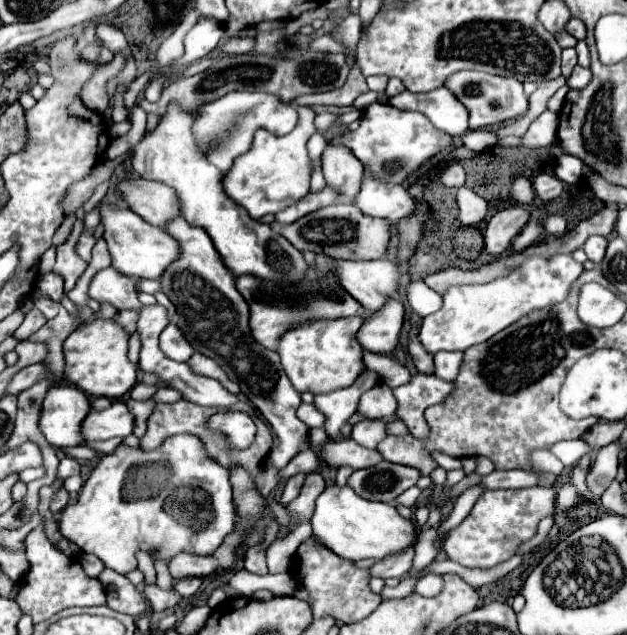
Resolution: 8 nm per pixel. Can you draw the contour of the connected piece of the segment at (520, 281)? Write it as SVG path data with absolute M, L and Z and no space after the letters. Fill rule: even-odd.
M556 255L552 259L530 257L508 277L494 279L486 285L462 285L452 287L444 293L444 305L432 315L424 317L420 327L420 343L428 353L438 351L466 351L472 345L488 341L500 329L512 325L520 317L528 315L532 309L548 307L564 301L570 285L584 271L572 255Z

